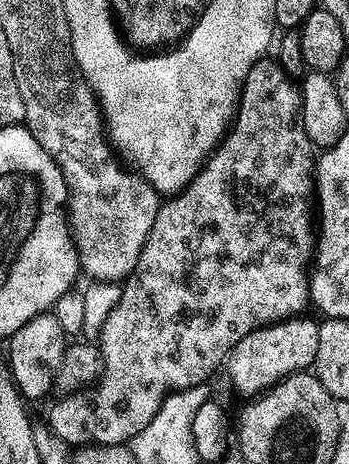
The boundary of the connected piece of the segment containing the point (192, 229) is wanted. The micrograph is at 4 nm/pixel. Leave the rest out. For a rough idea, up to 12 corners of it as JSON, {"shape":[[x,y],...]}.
{"shape":[[251,66],[151,222],[101,374],[49,429],[124,444],[310,307],[301,89]]}

